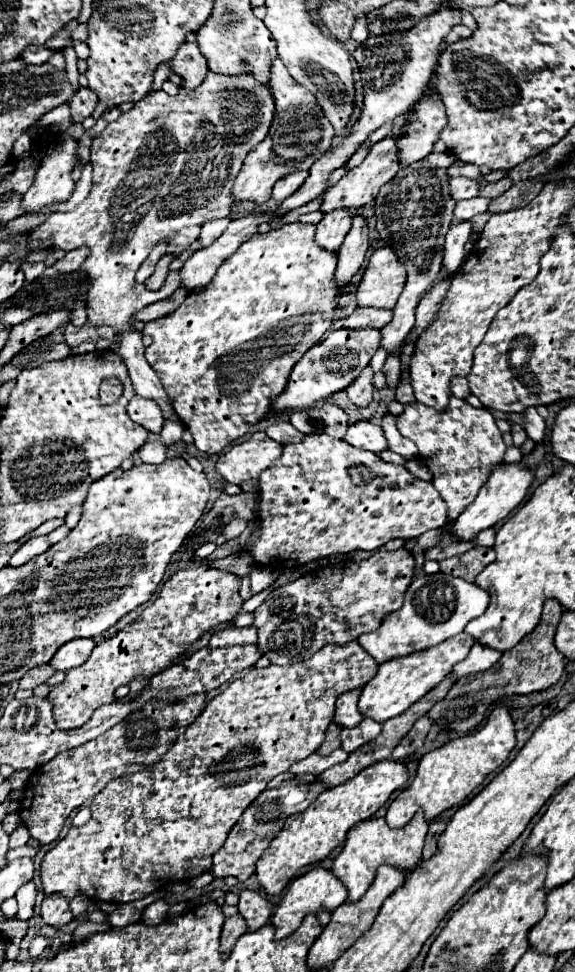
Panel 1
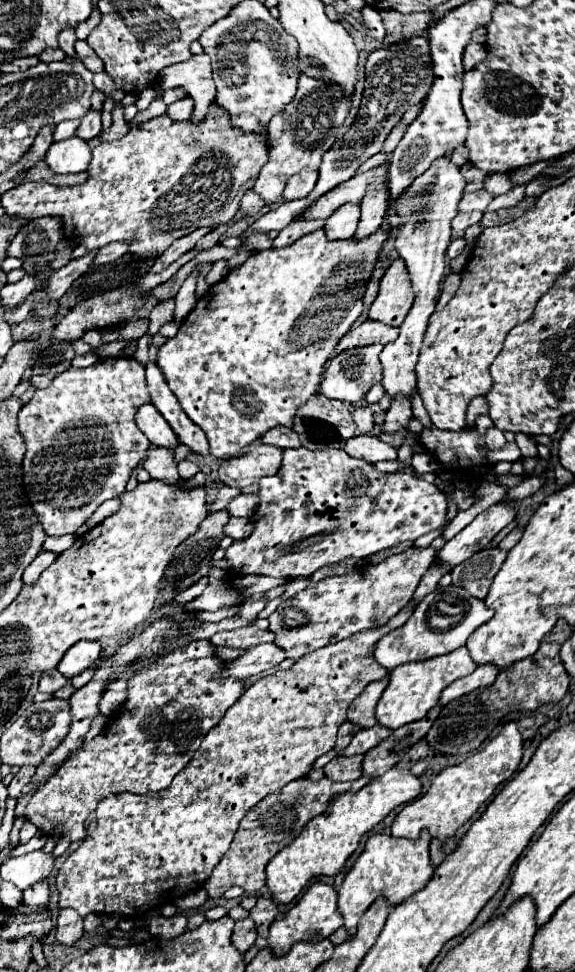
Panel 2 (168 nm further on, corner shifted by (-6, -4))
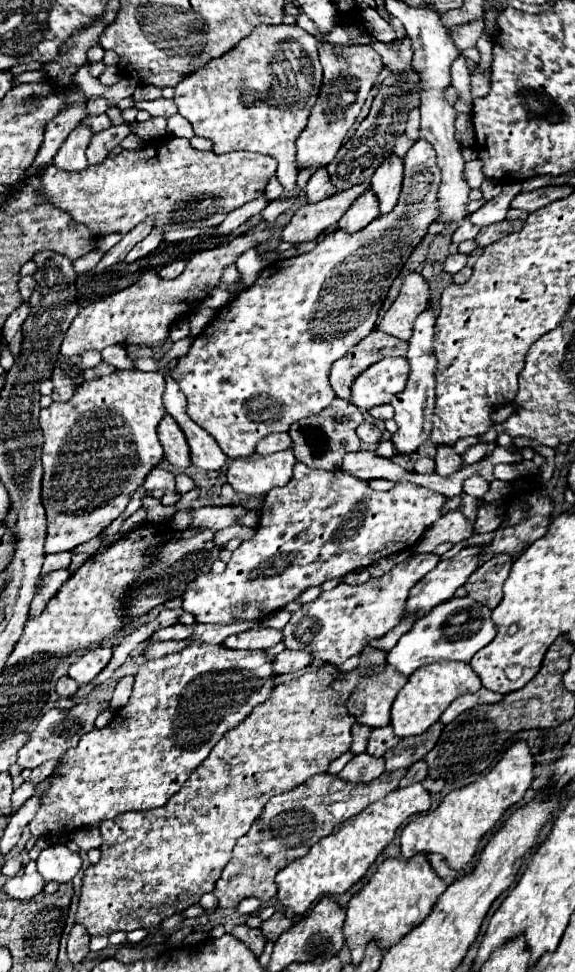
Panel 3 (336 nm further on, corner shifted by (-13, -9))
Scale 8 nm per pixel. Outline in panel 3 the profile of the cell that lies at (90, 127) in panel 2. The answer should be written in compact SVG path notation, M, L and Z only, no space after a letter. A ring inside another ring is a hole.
M129 124L111 126L109 130L97 132L91 140L91 146L87 148L87 162L89 164L101 164L103 158L107 158L109 152L115 146L119 146L125 136L129 136Z

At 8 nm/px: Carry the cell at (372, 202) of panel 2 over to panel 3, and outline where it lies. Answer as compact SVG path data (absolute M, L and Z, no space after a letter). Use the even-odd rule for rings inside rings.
M395 154L383 160L383 164L371 176L371 188L381 202L381 214L387 214L397 204L403 180L403 160Z

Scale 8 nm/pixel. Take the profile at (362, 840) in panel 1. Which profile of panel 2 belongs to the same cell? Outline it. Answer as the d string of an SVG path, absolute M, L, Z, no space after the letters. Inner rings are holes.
M422 831L416 841L382 833L374 833L368 837L364 851L360 853L352 869L346 873L342 887L338 891L338 907L342 911L344 925L350 935L356 933L360 917L378 895L386 895L390 899L390 905L398 905L400 901L404 901L404 897L410 897L412 893L420 891L426 885L426 881L434 873L434 865L430 863L428 853L430 839L432 837L428 831Z

